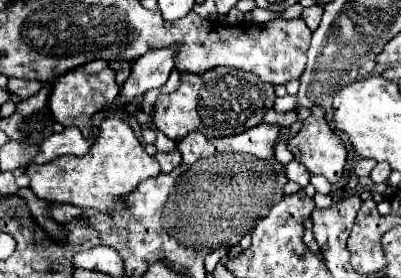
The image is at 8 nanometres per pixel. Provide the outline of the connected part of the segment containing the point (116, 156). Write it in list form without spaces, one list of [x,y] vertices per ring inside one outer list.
[[[108,115],[100,123],[98,139],[92,143],[90,151],[84,157],[66,155],[54,159],[46,165],[28,165],[30,189],[50,203],[68,203],[82,209],[96,209],[100,213],[112,213],[124,209],[124,199],[132,193],[142,181],[156,177],[160,173],[158,161],[144,151],[144,145],[134,135],[132,127],[120,117]]]

